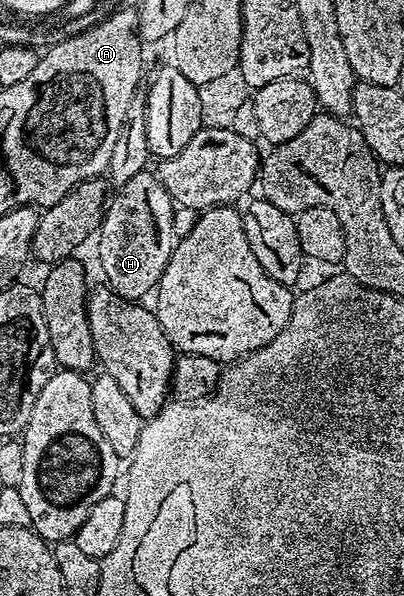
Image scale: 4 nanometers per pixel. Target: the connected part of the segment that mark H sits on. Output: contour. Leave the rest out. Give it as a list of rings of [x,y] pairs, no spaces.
[[[144,171],[134,175],[124,186],[116,188],[113,196],[106,202],[103,222],[97,230],[99,241],[99,265],[103,268],[102,280],[110,285],[124,301],[136,303],[144,300],[143,296],[154,294],[159,287],[159,280],[176,247],[177,238],[173,231],[173,215],[176,204],[171,200],[169,191],[159,182],[154,172]]]

